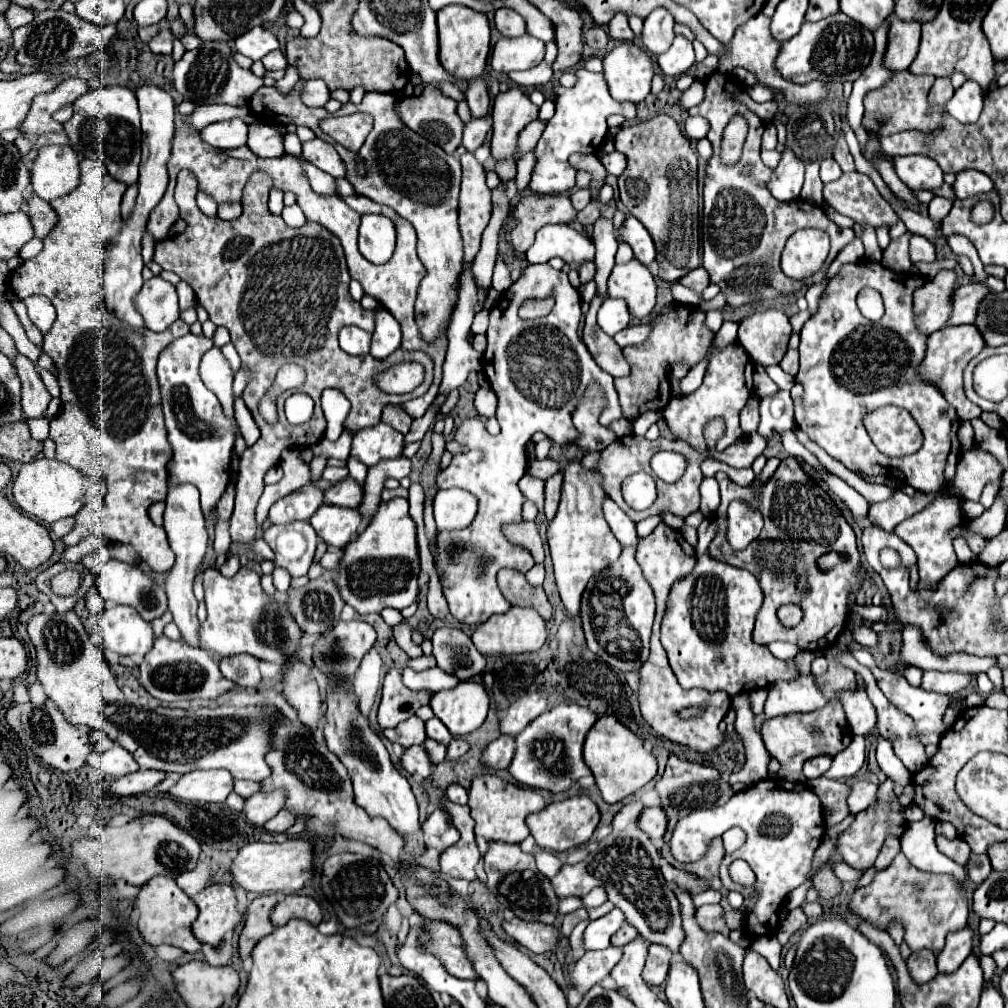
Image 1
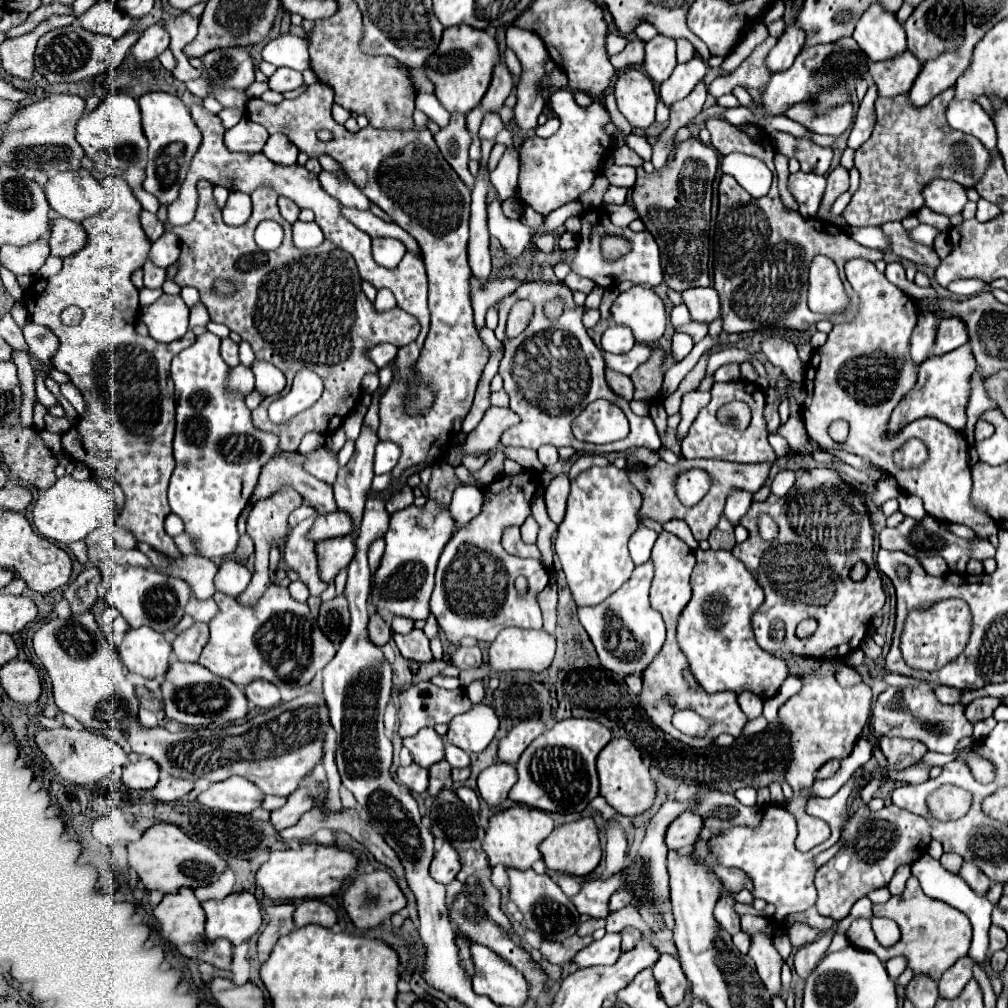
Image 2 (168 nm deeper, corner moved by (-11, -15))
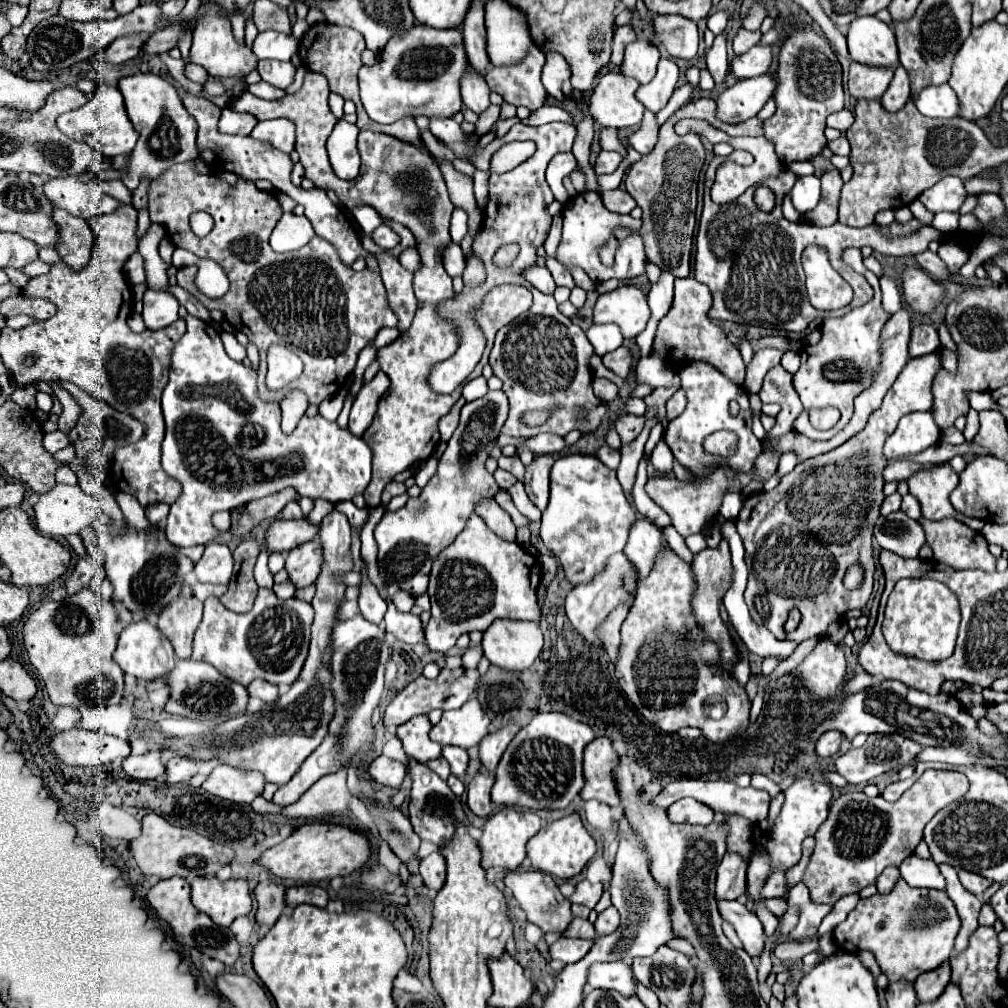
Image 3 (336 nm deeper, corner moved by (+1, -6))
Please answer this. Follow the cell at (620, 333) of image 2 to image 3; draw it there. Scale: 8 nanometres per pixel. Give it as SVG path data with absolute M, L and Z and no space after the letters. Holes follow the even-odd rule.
M606 323L606 325L592 325L588 331L588 341L592 343L594 347L594 353L596 355L606 355L610 351L614 351L616 347L622 345L622 335L620 335L620 329L614 325L614 323Z

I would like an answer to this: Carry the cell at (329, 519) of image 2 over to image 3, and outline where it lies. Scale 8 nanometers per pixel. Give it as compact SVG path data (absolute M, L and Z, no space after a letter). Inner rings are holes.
M276 519L266 529L264 547L268 553L288 553L294 547L312 541L318 533L318 525L310 525L306 519L284 521Z

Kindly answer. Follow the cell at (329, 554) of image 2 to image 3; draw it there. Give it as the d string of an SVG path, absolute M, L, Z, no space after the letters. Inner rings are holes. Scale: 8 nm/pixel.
M316 539L292 549L286 557L286 571L296 589L308 587L316 581L322 563L322 547Z

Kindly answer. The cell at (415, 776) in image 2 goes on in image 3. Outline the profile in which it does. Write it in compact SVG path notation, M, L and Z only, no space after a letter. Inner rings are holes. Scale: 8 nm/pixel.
M384 755L376 757L370 765L368 765L368 775L374 783L378 785L386 785L386 787L400 787L400 783L404 781L408 769L404 767L404 763L388 759Z

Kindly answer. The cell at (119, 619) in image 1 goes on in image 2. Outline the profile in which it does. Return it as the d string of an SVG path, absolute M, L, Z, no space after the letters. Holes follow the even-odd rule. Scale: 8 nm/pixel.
M148 626L128 628L122 644L118 646L118 652L124 666L144 678L166 674L172 656L172 648L164 634L154 632Z

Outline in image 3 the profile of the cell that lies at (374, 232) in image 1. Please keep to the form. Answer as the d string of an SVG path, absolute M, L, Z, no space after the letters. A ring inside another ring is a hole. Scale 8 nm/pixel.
M380 225L374 233L372 233L372 241L384 249L392 249L400 243L400 237L388 227L388 225Z

